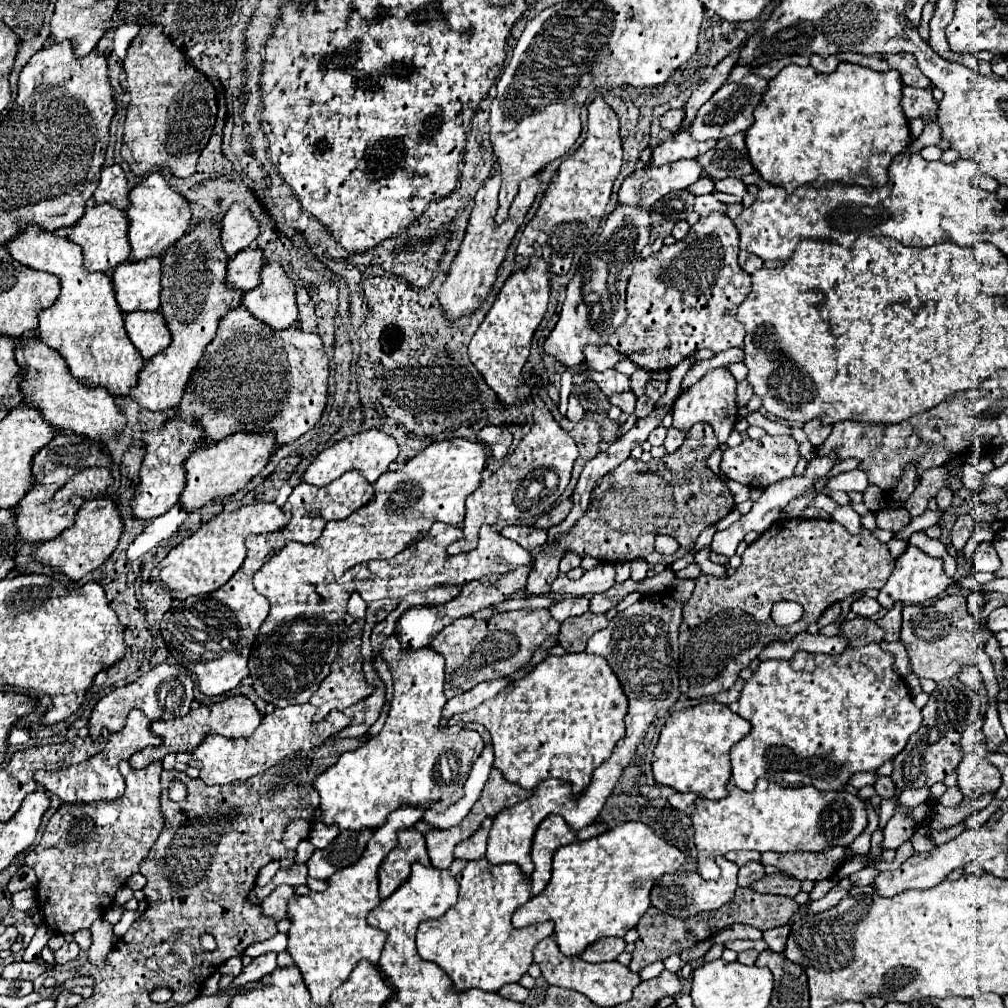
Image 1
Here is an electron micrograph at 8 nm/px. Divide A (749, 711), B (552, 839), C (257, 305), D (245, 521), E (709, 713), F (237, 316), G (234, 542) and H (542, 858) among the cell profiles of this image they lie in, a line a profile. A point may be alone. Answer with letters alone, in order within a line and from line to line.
A
B H
C
D G
E
F

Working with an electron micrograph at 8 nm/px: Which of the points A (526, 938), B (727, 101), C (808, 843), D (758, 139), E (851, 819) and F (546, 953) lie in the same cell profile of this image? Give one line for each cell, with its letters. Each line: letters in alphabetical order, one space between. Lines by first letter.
A
B
C E
D
F

